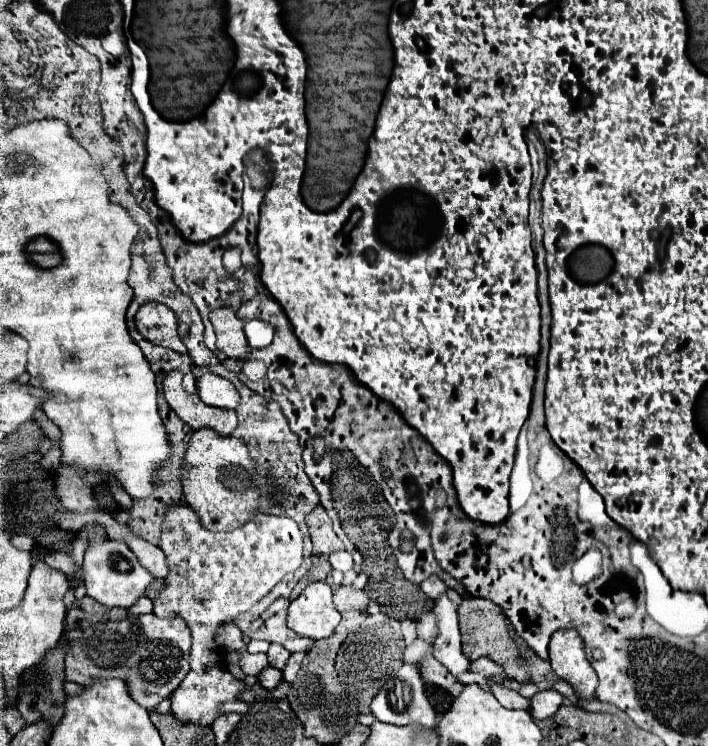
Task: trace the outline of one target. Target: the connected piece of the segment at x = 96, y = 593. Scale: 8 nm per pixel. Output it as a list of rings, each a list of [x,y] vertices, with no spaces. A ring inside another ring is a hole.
[[[104,540],[100,544],[94,544],[86,550],[86,556],[84,556],[84,564],[82,564],[82,582],[86,586],[86,592],[90,598],[98,600],[100,604],[108,606],[108,608],[114,608],[114,606],[122,606],[122,608],[130,608],[148,588],[148,584],[154,580],[150,576],[150,572],[138,562],[136,554],[124,544],[124,542],[118,542],[118,540]],[[120,560],[128,560],[130,564],[130,570],[128,572],[120,572],[118,570],[118,564]]]

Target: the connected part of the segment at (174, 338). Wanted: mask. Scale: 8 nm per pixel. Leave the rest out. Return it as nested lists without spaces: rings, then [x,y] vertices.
[[[146,302],[136,312],[136,328],[152,344],[172,348],[180,354],[186,352],[186,346],[182,344],[182,340],[176,332],[174,312],[162,304],[158,304],[158,302]]]

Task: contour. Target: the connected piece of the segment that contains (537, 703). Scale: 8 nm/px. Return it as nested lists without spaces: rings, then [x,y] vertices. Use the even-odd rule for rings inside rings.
[[[542,690],[542,692],[536,692],[532,696],[532,702],[530,702],[531,714],[538,720],[544,720],[554,716],[557,710],[562,705],[563,696],[558,694],[556,690]]]

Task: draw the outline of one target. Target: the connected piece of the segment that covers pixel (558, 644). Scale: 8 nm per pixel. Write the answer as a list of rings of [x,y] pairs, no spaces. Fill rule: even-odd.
[[[558,630],[550,640],[550,664],[558,678],[566,680],[580,698],[596,698],[598,676],[590,666],[584,644],[574,630]]]

